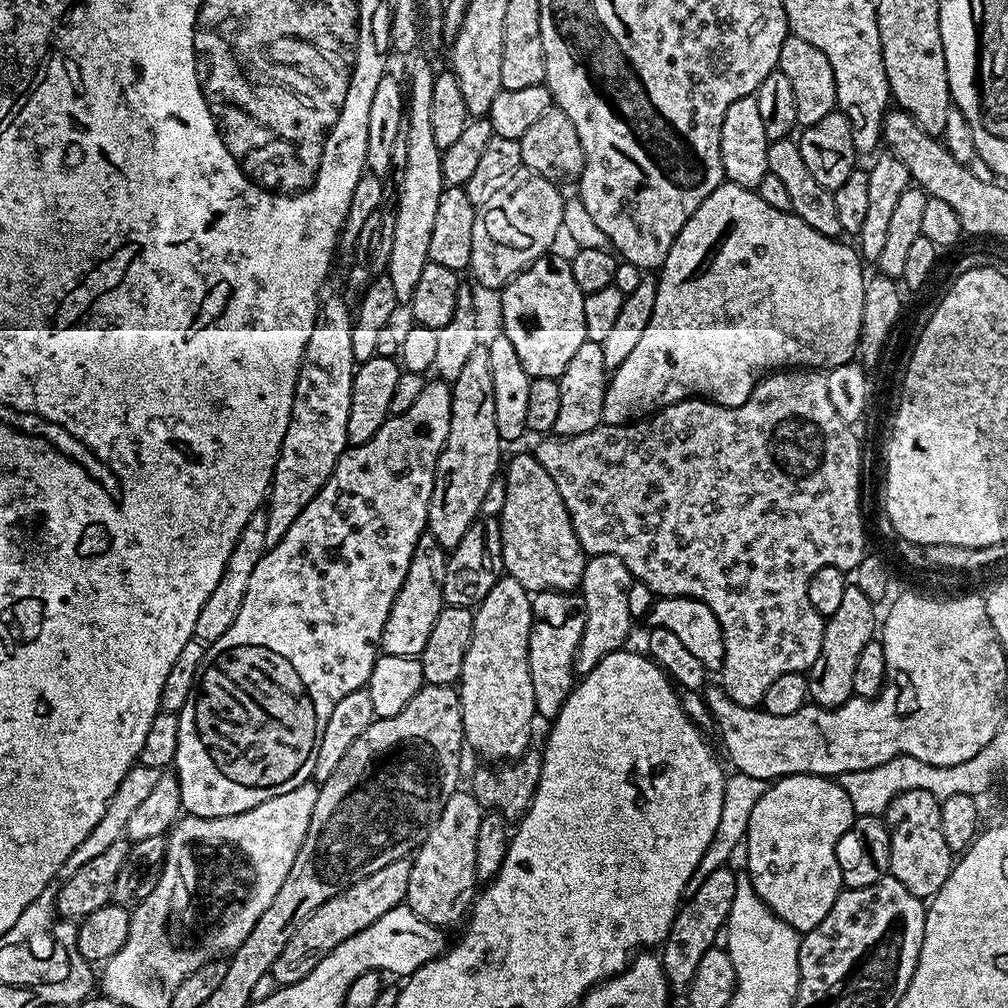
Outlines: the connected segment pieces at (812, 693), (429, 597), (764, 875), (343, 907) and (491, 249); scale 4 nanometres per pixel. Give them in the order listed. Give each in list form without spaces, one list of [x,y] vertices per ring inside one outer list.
[[[854,586],[842,594],[842,602],[832,616],[827,617],[822,638],[822,650],[806,675],[808,678],[808,699],[822,708],[837,708],[854,696],[854,665],[862,646],[870,642],[878,632],[878,616],[874,602]]]
[[[430,534],[418,538],[418,546],[414,546],[414,554],[410,558],[410,570],[406,570],[406,582],[402,582],[402,590],[394,598],[394,606],[390,606],[390,614],[386,618],[386,626],[382,626],[382,638],[379,651],[383,655],[419,657],[430,632],[438,620],[439,612],[445,608],[442,582],[446,574],[446,549]]]
[[[782,776],[767,785],[765,793],[753,806],[746,837],[747,879],[751,880],[764,905],[801,934],[818,926],[818,922],[830,914],[830,906],[834,906],[844,888],[836,847],[838,838],[850,831],[856,817],[846,790],[835,779],[826,776]]]
[[[411,859],[395,860],[390,862],[390,866],[382,866],[382,870],[374,870],[366,878],[354,882],[346,890],[342,890],[334,898],[330,898],[310,918],[302,922],[302,926],[286,942],[286,950],[278,954],[278,958],[272,967],[272,977],[276,979],[277,985],[293,984],[302,982],[326,954],[334,950],[346,938],[358,934],[358,930],[366,930],[370,922],[378,922],[386,910],[394,910],[399,904],[405,903],[408,899],[408,887],[410,886],[410,870],[412,869]]]
[[[521,170],[518,174],[514,174],[514,178],[510,178],[510,182],[506,182],[506,186],[502,186],[502,190],[498,190],[498,194],[494,194],[494,198],[490,198],[490,202],[479,205],[476,217],[474,218],[474,238],[472,239],[472,262],[470,272],[476,275],[476,280],[484,288],[496,288],[495,290],[503,289],[504,285],[509,284],[514,277],[520,272],[525,272],[539,256],[545,255],[549,251],[548,248],[556,240],[556,235],[561,235],[564,226],[564,202],[566,199],[565,193],[559,192],[557,185],[551,180],[542,178],[537,172]]]

